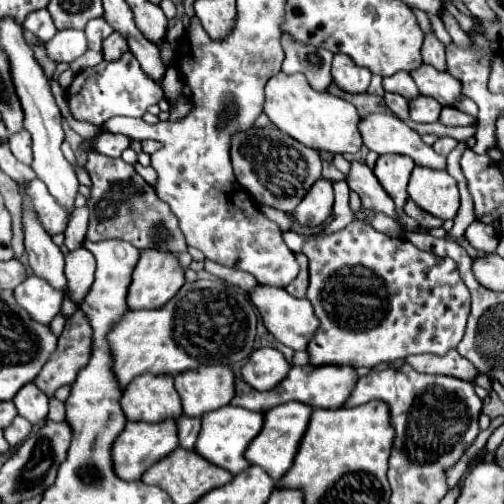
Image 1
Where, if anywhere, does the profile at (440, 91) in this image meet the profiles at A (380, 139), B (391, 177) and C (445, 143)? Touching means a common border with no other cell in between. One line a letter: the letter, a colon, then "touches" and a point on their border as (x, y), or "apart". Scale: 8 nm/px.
A: apart
B: apart
C: apart

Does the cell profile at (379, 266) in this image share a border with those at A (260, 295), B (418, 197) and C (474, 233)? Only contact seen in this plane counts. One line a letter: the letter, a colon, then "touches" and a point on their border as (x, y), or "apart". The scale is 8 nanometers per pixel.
A: touches (317, 318)
B: apart
C: apart

